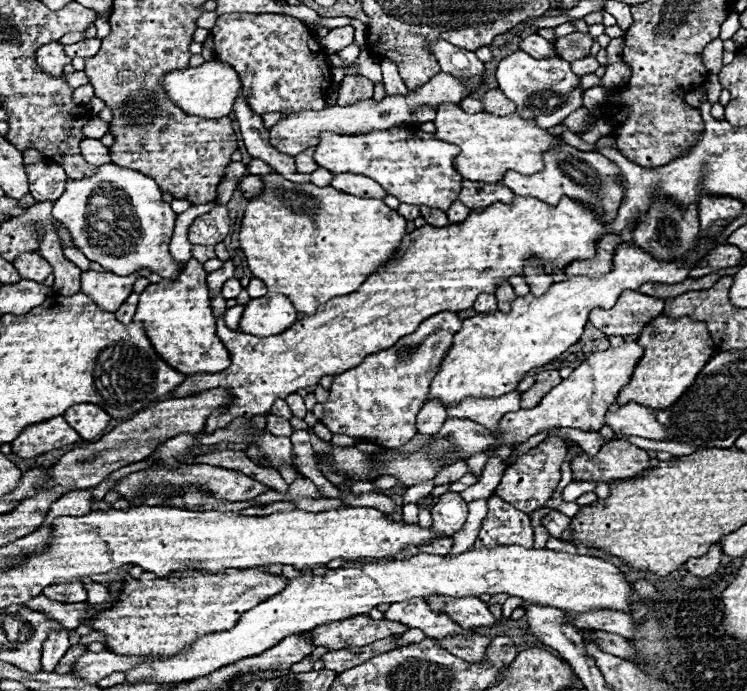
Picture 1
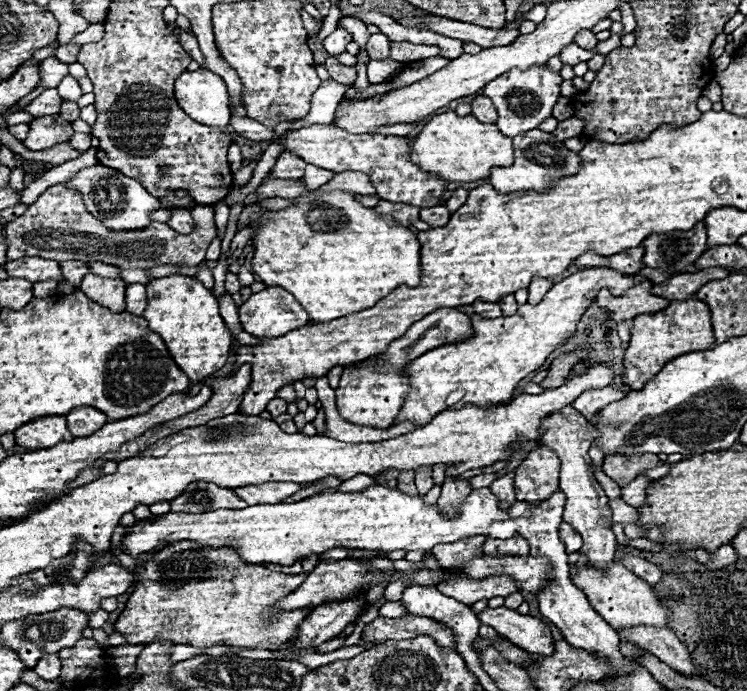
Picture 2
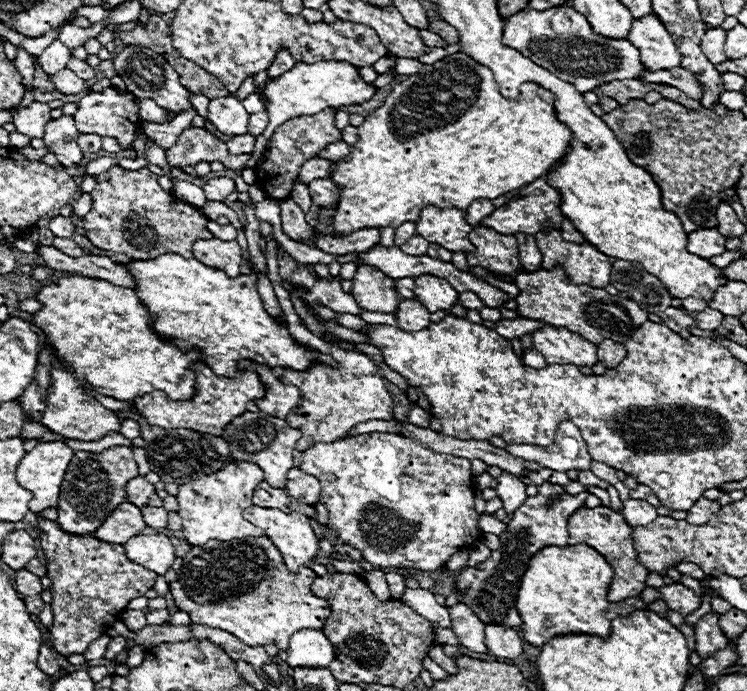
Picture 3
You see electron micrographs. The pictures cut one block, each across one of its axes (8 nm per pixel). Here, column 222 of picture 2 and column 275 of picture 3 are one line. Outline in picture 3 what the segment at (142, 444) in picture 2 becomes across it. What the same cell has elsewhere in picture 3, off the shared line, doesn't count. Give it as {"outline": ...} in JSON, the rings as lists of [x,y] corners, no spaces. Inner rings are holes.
{"outline":[[[246,360],[246,362],[240,362],[240,366],[242,368],[250,366],[250,370],[258,372],[258,376],[260,376],[260,382],[262,382],[266,394],[264,394],[262,400],[254,400],[254,402],[256,402],[256,406],[262,412],[266,412],[270,416],[286,418],[286,414],[292,412],[300,404],[300,392],[298,392],[298,388],[280,382],[274,376],[272,368],[268,368],[266,364],[258,364],[258,362],[252,362],[252,360],[248,362]]]}

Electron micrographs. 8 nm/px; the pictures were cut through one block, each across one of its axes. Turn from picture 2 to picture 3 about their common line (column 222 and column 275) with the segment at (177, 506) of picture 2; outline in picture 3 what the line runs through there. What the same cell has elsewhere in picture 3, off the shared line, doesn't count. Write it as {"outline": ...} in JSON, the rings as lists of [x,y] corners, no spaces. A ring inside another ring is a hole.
{"outline":[[[260,482],[258,488],[254,490],[254,504],[260,506],[260,508],[278,508],[282,512],[300,512],[300,514],[306,514],[310,518],[316,516],[314,508],[308,506],[308,504],[300,504],[296,498],[288,496],[284,490],[280,488],[272,488],[268,486],[266,482]]]}

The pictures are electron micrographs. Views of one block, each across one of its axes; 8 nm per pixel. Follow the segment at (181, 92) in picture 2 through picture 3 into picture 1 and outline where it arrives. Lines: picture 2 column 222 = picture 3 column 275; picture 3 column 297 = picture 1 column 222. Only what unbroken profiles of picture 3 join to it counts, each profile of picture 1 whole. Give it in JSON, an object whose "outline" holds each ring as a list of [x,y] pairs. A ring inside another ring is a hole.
{"outline":[[[212,60],[212,62],[204,62],[198,68],[174,70],[170,74],[166,74],[162,80],[162,86],[168,92],[170,100],[184,112],[188,112],[192,116],[200,116],[200,118],[222,118],[232,112],[234,98],[240,90],[240,80],[232,66]]]}

